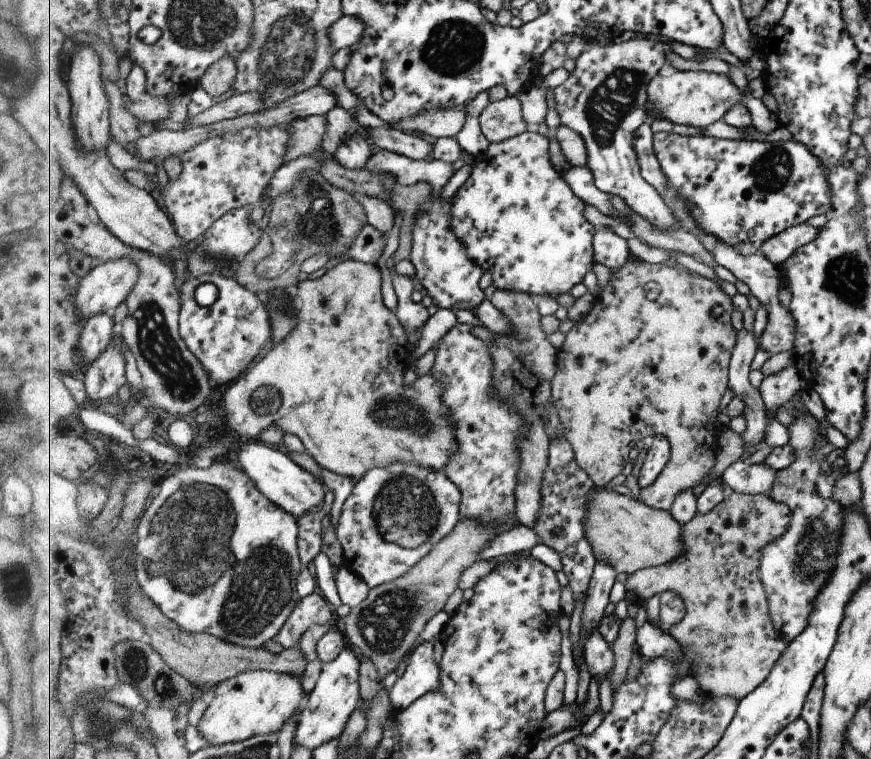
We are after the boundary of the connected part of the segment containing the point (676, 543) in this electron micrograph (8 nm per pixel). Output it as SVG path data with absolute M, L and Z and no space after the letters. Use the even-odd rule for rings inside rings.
M610 487L596 488L590 493L586 521L587 537L592 543L594 552L597 553L598 560L610 563L620 574L625 572L630 576L642 568L665 565L682 557L685 551L683 526L671 511L652 508L642 499L622 495Z

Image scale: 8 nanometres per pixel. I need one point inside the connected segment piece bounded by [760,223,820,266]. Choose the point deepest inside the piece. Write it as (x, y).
(779, 249)

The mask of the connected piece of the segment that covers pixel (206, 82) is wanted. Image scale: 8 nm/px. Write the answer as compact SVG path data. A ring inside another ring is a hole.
M224 58L208 69L202 80L202 86L215 101L228 97L235 90L239 75L239 66L234 58Z

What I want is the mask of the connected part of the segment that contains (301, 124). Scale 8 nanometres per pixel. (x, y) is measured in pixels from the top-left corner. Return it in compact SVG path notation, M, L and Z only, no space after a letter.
M314 115L308 118L295 120L288 125L288 132L292 134L286 161L292 162L302 156L314 156L324 152L324 138L328 132L326 116Z

